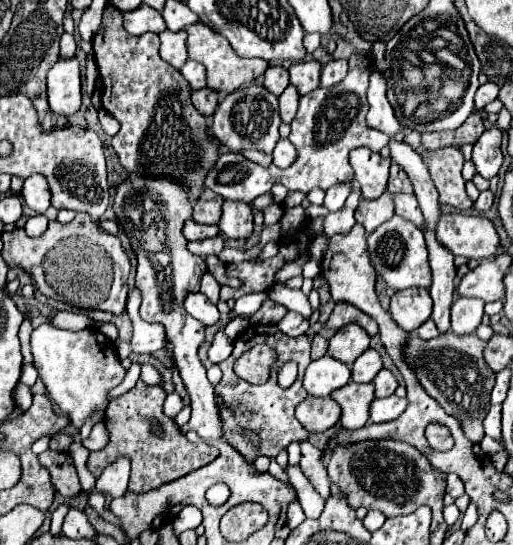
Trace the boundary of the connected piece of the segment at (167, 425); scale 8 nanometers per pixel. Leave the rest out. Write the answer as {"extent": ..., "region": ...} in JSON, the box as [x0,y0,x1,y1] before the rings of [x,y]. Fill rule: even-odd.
{"extent":[88,379,218,494],"region":[[[142,379],[132,387],[128,393],[116,397],[110,401],[106,409],[106,427],[110,433],[110,443],[106,449],[98,453],[90,453],[88,457],[88,471],[98,477],[100,471],[104,471],[110,463],[114,463],[118,457],[128,457],[131,461],[131,473],[128,483],[128,490],[136,494],[146,493],[150,489],[156,489],[164,483],[170,483],[174,479],[180,479],[204,465],[208,465],[212,459],[216,459],[218,451],[216,447],[208,443],[190,443],[182,433],[180,427],[164,415],[162,403],[166,399],[166,391],[156,385],[150,387]],[[156,419],[164,425],[164,437],[152,437],[150,435],[150,421]]]}

